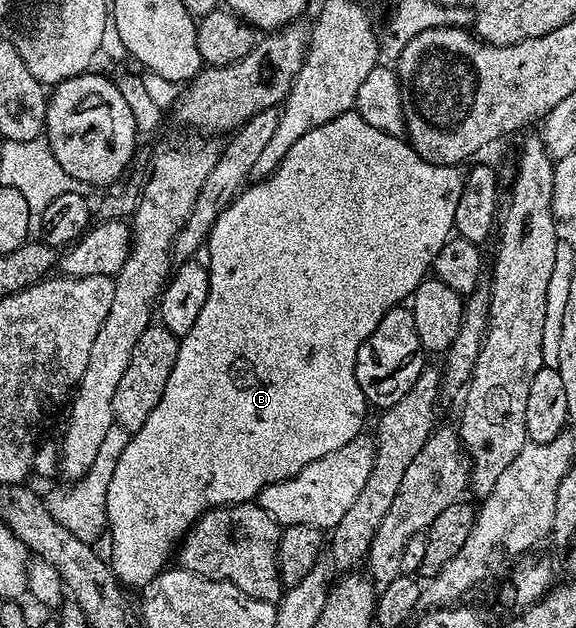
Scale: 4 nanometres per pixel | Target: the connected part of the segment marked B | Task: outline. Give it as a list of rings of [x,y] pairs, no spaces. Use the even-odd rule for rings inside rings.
[[[350,111],[331,119],[331,123],[323,123],[307,131],[307,135],[303,135],[303,139],[299,139],[295,147],[287,151],[272,177],[242,188],[221,212],[219,219],[215,219],[207,242],[207,303],[203,303],[203,311],[199,311],[195,327],[191,327],[187,336],[180,338],[175,367],[161,392],[159,403],[155,411],[147,415],[147,423],[143,423],[143,427],[130,436],[123,455],[119,455],[119,463],[115,463],[111,487],[107,487],[107,538],[113,544],[111,568],[122,586],[144,587],[155,580],[170,564],[169,556],[172,553],[174,556],[175,550],[184,542],[193,526],[210,509],[252,502],[269,485],[294,477],[316,457],[351,443],[351,439],[362,432],[367,402],[355,379],[355,359],[359,355],[359,347],[371,336],[375,327],[379,327],[379,319],[383,319],[388,309],[402,304],[426,280],[439,251],[449,242],[455,229],[455,207],[459,207],[459,197],[465,187],[466,174],[461,171],[456,165],[432,165],[424,161],[408,140],[387,135],[379,131],[379,127],[371,127],[371,123],[367,123],[367,119],[360,117],[356,111]]]

